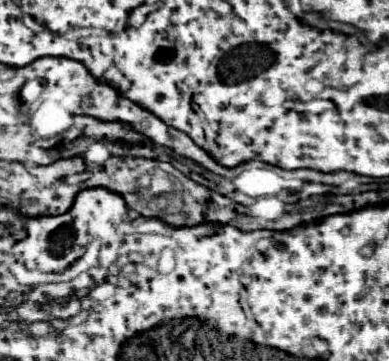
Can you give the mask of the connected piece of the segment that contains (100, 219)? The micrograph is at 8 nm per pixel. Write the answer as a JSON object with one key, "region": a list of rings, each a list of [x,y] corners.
{"region":[[[84,188],[76,194],[74,204],[68,212],[58,216],[30,218],[26,238],[16,244],[26,243],[26,246],[21,245],[21,251],[32,251],[30,262],[26,262],[28,268],[36,268],[42,272],[62,272],[74,260],[77,261],[77,265],[87,265],[87,286],[89,286],[92,280],[99,283],[108,277],[106,273],[104,276],[104,269],[106,267],[108,270],[110,263],[104,264],[104,248],[116,248],[120,230],[124,230],[123,226],[131,221],[124,198],[120,194],[108,188]]]}

